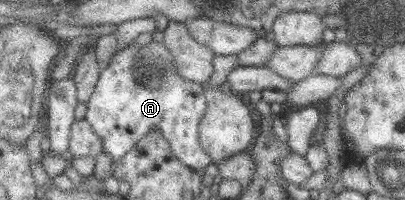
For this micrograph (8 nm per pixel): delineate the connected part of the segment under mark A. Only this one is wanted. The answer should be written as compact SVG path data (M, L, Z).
M152 40L146 45L138 45L133 42L112 56L109 64L103 67L95 92L87 103L85 118L104 140L104 150L115 161L127 155L149 131L159 130L171 143L172 151L182 163L196 171L203 171L205 166L213 163L212 156L205 150L200 141L200 122L207 111L208 96L205 86L187 80L178 71L171 49L164 41Z

